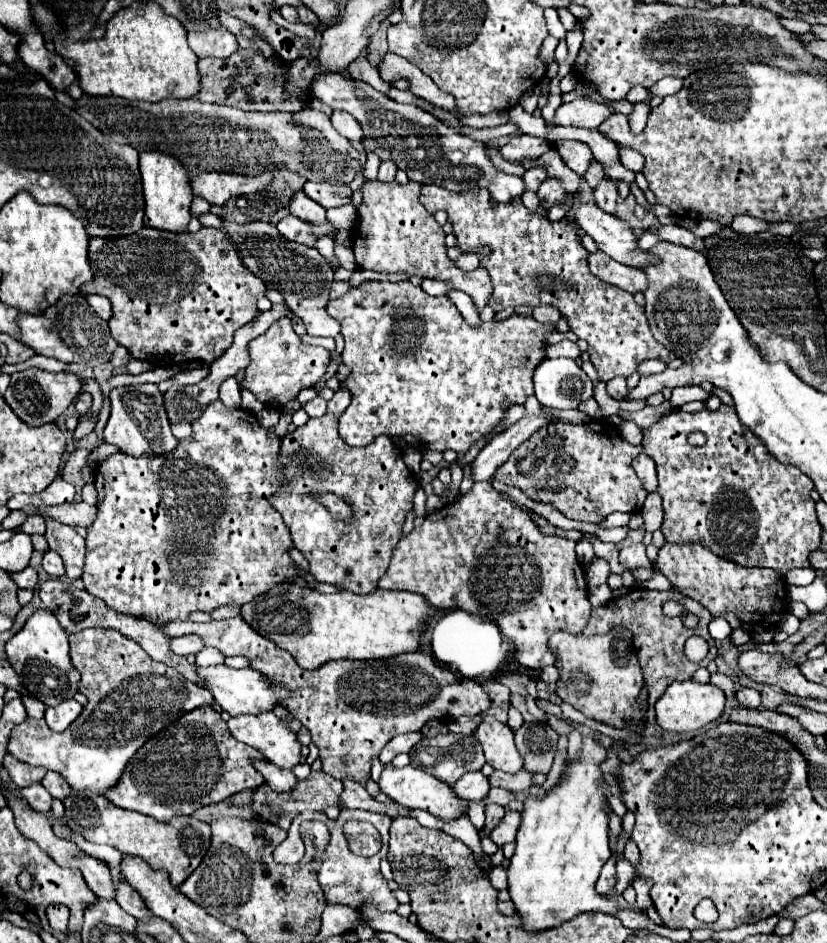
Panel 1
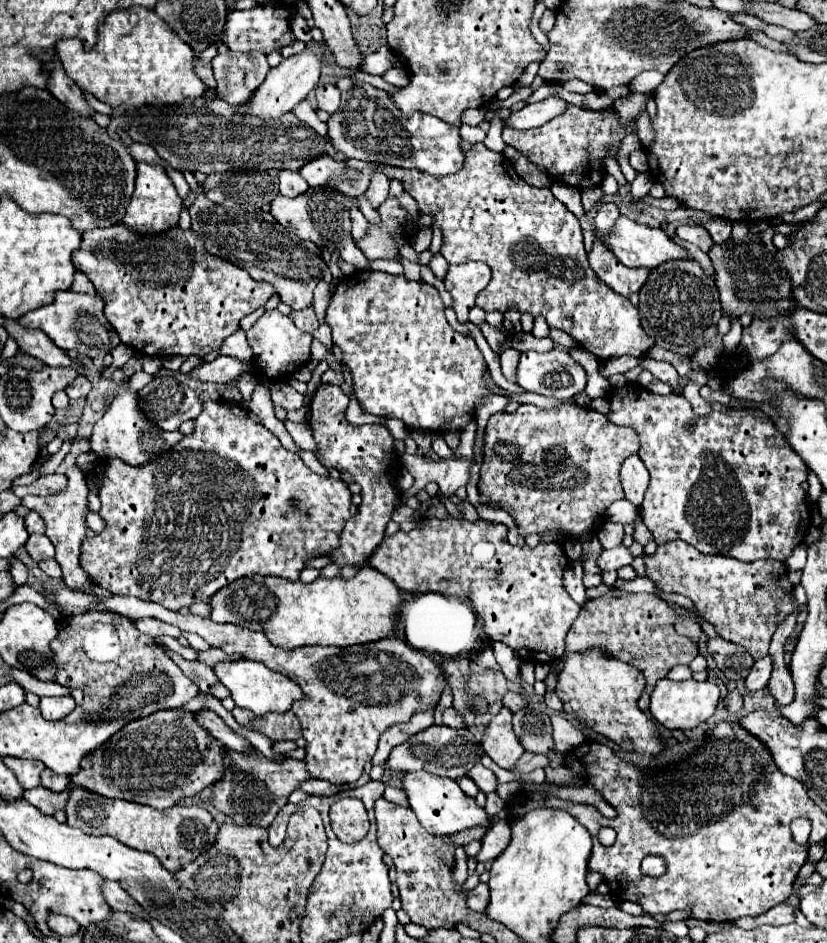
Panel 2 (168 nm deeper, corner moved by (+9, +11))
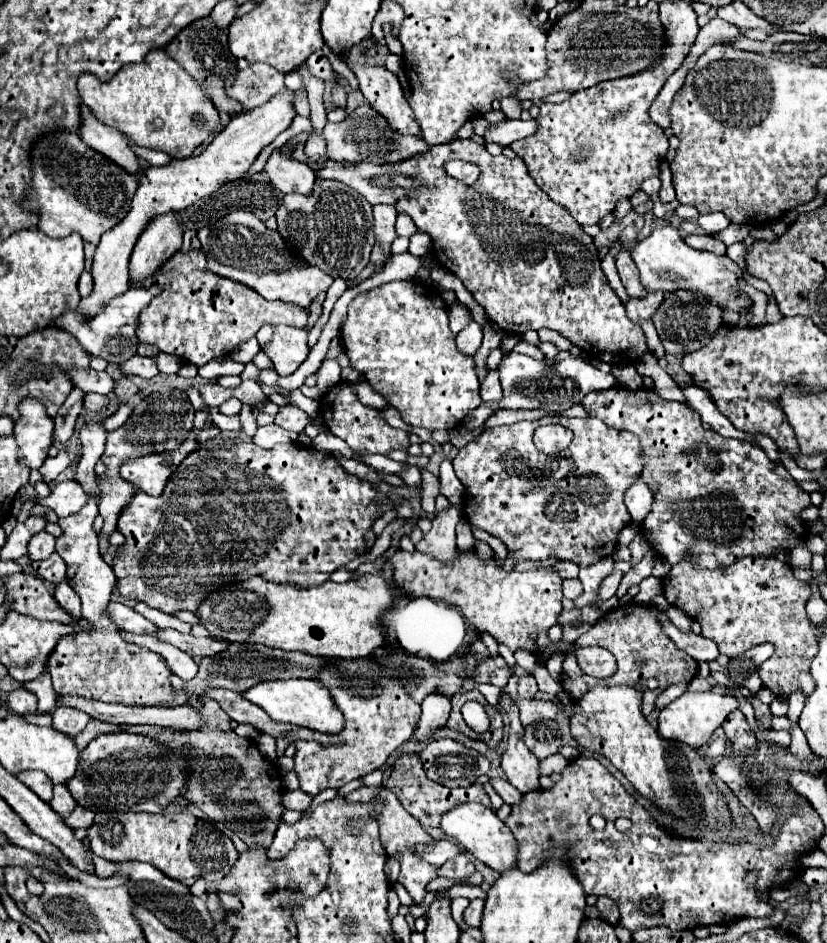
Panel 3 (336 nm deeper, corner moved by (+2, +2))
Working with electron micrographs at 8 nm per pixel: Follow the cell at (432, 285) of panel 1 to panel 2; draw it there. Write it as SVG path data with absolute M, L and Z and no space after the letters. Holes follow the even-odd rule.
M373 260L369 261L369 269L382 271L389 274L403 275L403 267L398 261L392 260Z

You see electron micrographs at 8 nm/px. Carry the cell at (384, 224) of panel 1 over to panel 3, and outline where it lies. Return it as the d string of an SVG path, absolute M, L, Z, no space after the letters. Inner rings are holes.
M470 320L468 326L458 332L456 346L464 354L476 354L476 350L480 348L480 344L482 344L482 328L480 328L478 322Z

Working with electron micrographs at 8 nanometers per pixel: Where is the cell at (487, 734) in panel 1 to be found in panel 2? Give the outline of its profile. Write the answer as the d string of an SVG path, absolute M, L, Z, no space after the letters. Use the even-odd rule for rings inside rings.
M503 707L499 711L499 715L495 715L493 721L489 723L489 727L485 729L485 737L483 737L485 753L499 767L503 767L507 771L513 771L519 757L525 753L523 745L519 743L519 739L513 733L511 717L513 717L513 713L507 707Z

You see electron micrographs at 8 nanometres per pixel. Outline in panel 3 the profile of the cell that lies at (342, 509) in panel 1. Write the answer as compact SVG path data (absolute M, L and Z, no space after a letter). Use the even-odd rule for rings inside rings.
M238 440L238 442L226 442L222 446L214 446L214 448L198 448L182 460L182 464L170 476L162 496L150 496L150 494L142 492L140 488L136 488L132 500L124 506L124 510L118 518L118 532L124 534L124 544L118 546L114 562L112 562L114 574L118 578L118 592L128 600L146 602L150 608L156 608L156 610L162 610L168 614L176 614L180 610L196 612L198 604L202 600L206 600L206 596L214 588L220 588L222 584L230 584L230 582L244 582L254 576L262 576L264 580L270 580L270 582L294 584L294 586L302 586L302 588L320 586L322 582L326 582L330 578L330 574L336 568L340 568L340 566L348 564L350 560L364 554L364 550L366 550L364 532L374 524L376 514L382 514L388 508L394 508L394 504L388 500L388 496L378 494L370 482L362 482L356 476L346 474L340 468L340 464L334 460L334 456L318 452L314 448L304 448L302 444L276 444L274 448L264 450L264 448L256 446L252 440Z

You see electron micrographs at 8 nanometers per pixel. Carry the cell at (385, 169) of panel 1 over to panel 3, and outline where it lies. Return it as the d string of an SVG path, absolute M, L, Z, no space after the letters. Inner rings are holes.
M378 204L374 206L374 236L376 244L372 248L372 262L384 264L384 256L390 254L390 244L396 238L394 224L396 224L396 208L390 204Z

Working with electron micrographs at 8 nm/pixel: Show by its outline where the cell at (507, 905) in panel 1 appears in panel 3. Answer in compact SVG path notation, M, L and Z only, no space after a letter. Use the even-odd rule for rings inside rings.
M476 898L470 902L470 906L464 910L464 920L470 926L478 926L482 920L482 912L484 912L484 900Z

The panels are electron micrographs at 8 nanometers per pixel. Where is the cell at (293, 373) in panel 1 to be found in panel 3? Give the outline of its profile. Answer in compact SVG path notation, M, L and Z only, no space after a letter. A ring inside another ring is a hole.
M278 324L262 352L272 360L278 376L290 376L308 356L308 332Z

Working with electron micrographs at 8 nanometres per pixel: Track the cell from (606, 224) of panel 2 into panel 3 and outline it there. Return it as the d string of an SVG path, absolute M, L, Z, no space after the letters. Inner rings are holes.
M620 246L618 254L616 254L616 268L618 268L620 280L626 286L626 290L628 290L630 296L640 298L640 296L646 294L644 288L642 288L642 284L640 284L640 278L638 278L638 268L634 266L634 262L632 262L626 246Z

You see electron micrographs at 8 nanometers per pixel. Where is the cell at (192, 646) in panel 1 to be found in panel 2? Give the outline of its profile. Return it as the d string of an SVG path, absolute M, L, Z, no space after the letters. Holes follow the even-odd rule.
M137 619L137 621L133 621L133 625L141 631L141 633L145 633L145 635L151 635L153 639L159 639L161 635L169 635L169 637L179 637L181 635L181 631L179 631L179 627L175 627L175 625L169 625L169 623L163 623L163 621L159 621L159 619Z

